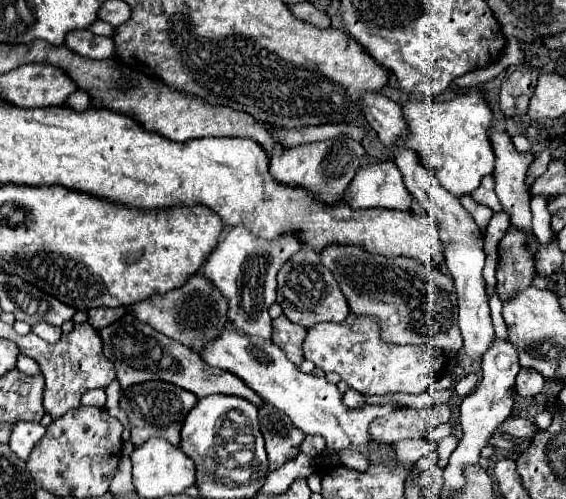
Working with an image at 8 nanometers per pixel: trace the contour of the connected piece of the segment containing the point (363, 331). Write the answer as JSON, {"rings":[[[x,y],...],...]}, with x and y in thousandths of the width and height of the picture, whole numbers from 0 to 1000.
{"rings":[[[617,631],[606,647],[553,651],[535,683],[535,715],[574,747],[599,747],[638,792],[747,788],[790,731],[790,715],[761,691],[684,691],[673,683],[670,643],[663,635],[631,639],[631,631]]]}

